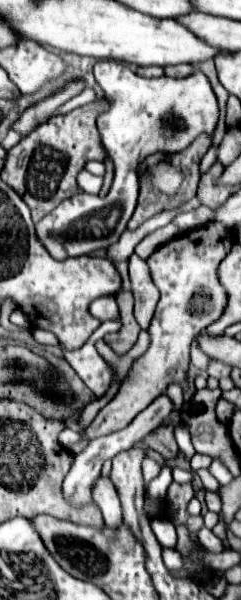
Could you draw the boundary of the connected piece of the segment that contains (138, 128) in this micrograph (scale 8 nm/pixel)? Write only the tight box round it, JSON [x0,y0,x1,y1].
[36,60,218,260]

